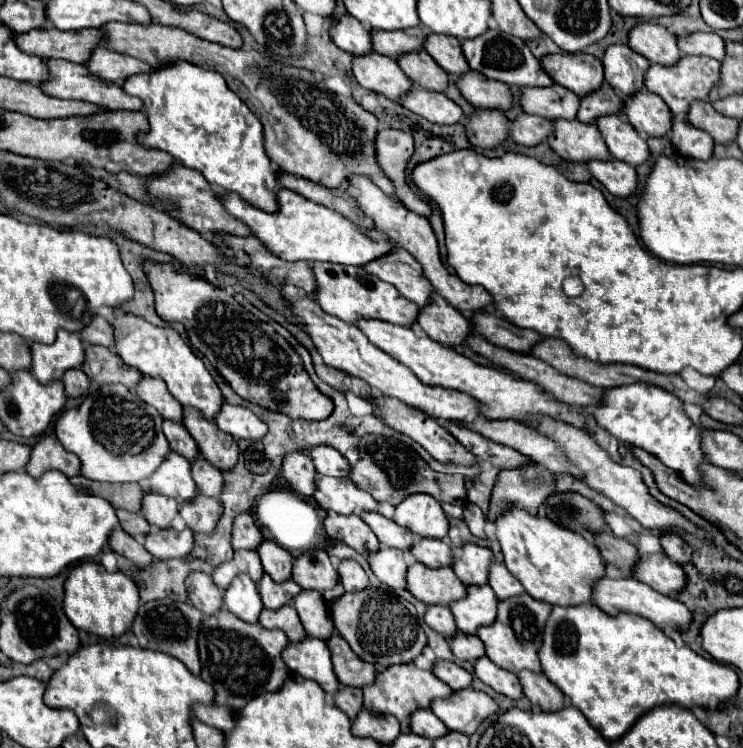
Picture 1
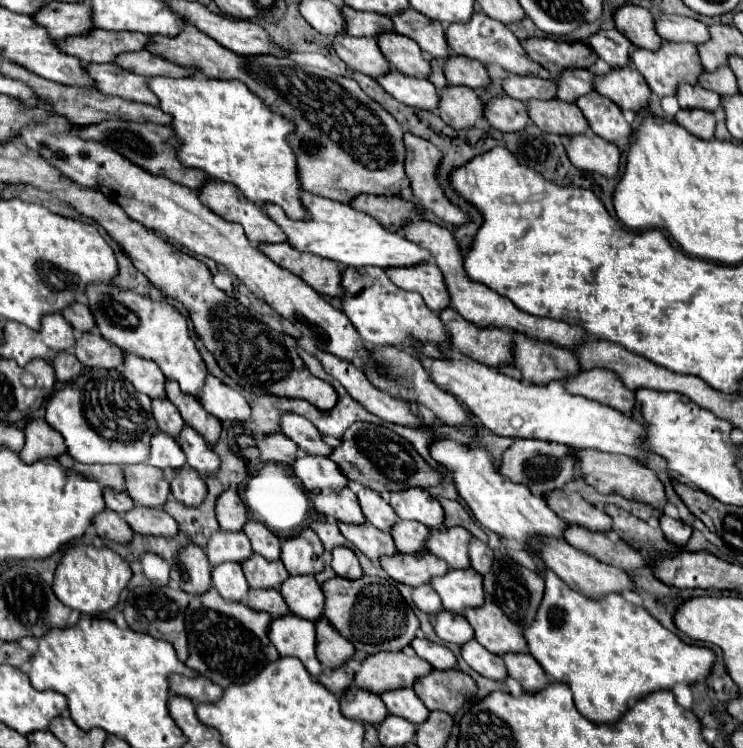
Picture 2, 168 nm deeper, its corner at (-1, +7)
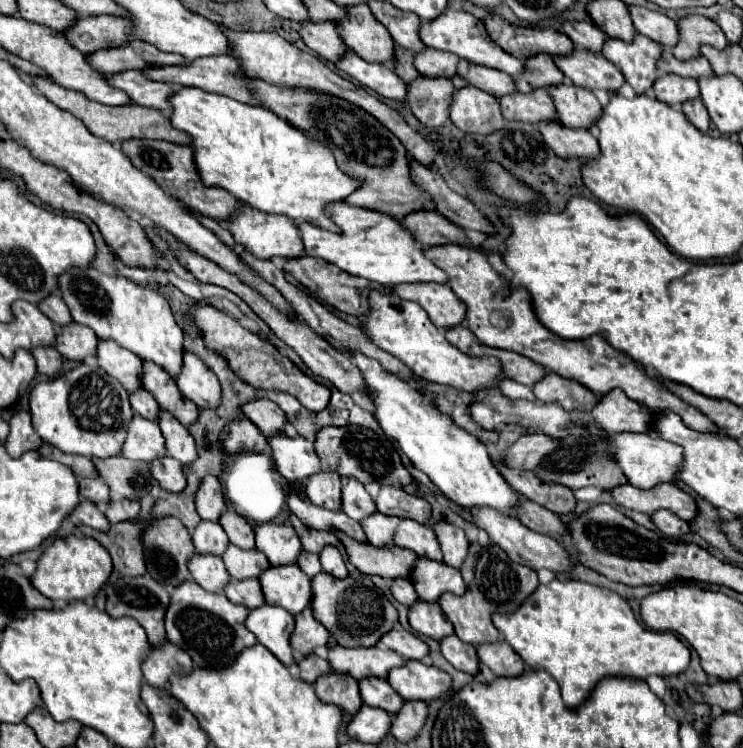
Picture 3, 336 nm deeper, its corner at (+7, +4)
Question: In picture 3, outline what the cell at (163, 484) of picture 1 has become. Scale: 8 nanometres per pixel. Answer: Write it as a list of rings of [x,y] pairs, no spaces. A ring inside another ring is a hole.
[[[134,414],[126,426],[126,432],[128,436],[122,446],[122,454],[126,458],[150,462],[152,458],[166,456],[164,436],[160,434],[160,428],[156,426],[156,422],[146,420],[140,414]]]

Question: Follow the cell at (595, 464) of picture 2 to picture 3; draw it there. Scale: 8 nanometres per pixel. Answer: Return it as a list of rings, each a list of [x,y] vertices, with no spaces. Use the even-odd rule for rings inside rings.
[[[624,484],[624,486],[616,486],[616,490],[610,490],[610,492],[618,506],[630,508],[636,512],[654,514],[656,510],[666,508],[678,514],[686,522],[692,522],[692,518],[696,518],[698,514],[696,500],[674,484],[660,484],[652,490],[642,490],[632,484]]]

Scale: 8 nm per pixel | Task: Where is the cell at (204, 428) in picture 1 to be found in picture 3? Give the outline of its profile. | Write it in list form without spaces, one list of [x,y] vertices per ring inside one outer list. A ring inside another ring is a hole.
[[[142,362],[142,386],[156,398],[162,410],[174,414],[184,426],[192,426],[192,422],[196,422],[198,406],[176,390],[176,382],[172,382],[172,376],[164,368],[152,362]]]

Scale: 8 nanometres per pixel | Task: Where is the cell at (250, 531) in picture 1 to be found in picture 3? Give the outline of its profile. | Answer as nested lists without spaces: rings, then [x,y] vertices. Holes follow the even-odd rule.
[[[204,476],[200,482],[200,490],[196,492],[196,512],[202,520],[216,522],[220,514],[226,510],[222,486],[216,476]]]

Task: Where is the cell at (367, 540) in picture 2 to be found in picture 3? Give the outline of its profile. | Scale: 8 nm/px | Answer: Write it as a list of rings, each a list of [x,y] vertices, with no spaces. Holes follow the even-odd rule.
[[[294,492],[288,494],[288,510],[292,514],[296,514],[302,520],[302,524],[306,524],[310,528],[330,530],[334,526],[336,530],[346,532],[350,538],[356,538],[358,542],[366,540],[360,522],[348,518],[342,510],[332,512],[332,510],[326,510],[326,508],[320,508],[320,506],[312,506],[308,500],[304,500],[302,496],[298,496]]]

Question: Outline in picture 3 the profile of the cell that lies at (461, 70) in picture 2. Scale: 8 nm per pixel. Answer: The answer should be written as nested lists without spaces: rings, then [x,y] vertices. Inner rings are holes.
[[[422,48],[418,54],[414,54],[414,66],[422,76],[430,78],[456,76],[456,56],[444,54],[436,48]]]

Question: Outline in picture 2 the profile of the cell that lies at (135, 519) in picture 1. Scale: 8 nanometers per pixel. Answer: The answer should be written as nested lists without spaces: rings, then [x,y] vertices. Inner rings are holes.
[[[104,489],[104,501],[110,511],[116,511],[118,515],[126,515],[130,509],[134,509],[134,501],[126,493],[116,493]]]

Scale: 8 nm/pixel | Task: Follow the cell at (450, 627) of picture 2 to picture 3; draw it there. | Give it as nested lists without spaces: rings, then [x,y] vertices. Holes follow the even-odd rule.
[[[416,600],[410,606],[408,612],[408,622],[410,626],[420,632],[426,634],[434,640],[448,636],[452,630],[452,624],[448,622],[448,618],[444,618],[444,612],[440,610],[438,602],[424,602],[424,600]]]

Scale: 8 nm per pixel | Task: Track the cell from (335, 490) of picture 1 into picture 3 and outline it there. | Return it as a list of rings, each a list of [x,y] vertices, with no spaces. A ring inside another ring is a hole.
[[[274,434],[266,440],[272,448],[272,458],[278,472],[288,482],[306,482],[308,474],[316,474],[322,470],[320,458],[316,458],[314,452],[314,444],[310,444],[306,438]]]

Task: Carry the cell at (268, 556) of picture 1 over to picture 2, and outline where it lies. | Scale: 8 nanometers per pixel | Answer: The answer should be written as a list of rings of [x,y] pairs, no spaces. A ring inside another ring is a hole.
[[[248,521],[244,525],[244,533],[248,535],[254,553],[268,561],[280,561],[280,539],[270,529],[266,529],[262,523]]]

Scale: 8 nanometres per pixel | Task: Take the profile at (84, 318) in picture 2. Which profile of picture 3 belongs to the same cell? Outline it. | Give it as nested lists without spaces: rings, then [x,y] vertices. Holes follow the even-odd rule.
[[[52,292],[48,298],[44,298],[44,302],[38,304],[38,308],[54,322],[54,324],[70,324],[72,316],[68,314],[68,306],[64,306],[64,300],[58,296],[58,292]]]

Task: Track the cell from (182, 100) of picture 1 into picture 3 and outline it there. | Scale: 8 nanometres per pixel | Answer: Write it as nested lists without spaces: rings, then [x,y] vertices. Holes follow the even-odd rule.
[[[180,88],[170,96],[170,104],[172,126],[188,132],[194,140],[196,168],[206,186],[224,188],[260,212],[286,214],[296,222],[312,222],[324,230],[340,232],[324,208],[330,202],[346,200],[362,182],[336,168],[328,146],[322,146],[268,108],[248,106],[222,94]]]

